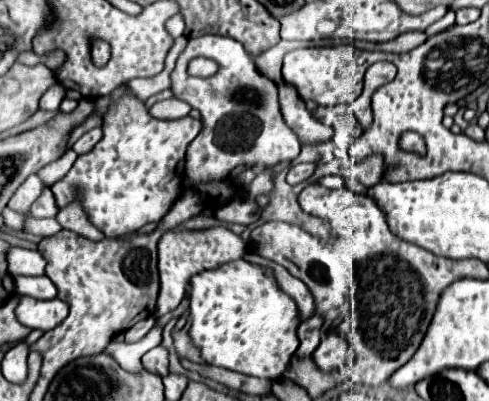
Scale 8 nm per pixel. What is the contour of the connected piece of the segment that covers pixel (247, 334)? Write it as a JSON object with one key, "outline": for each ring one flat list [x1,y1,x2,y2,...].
{"outline":[[238,259,224,267,202,271,190,279,188,299,188,335,208,365,260,379,282,379,298,347,296,329,300,321,294,299,282,293,268,267]]}

